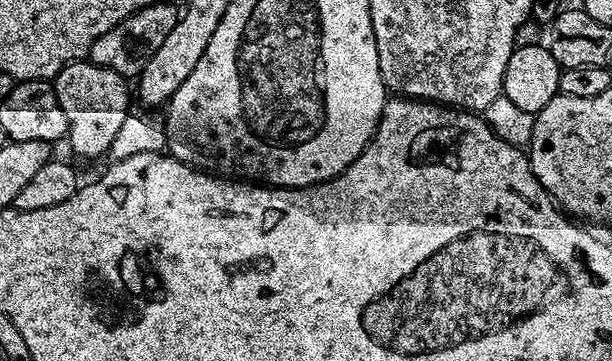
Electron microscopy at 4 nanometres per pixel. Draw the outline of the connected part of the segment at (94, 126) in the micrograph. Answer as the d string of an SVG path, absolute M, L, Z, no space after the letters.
M90 61L68 63L57 73L54 80L56 96L58 105L62 105L66 113L66 143L72 146L74 154L84 159L96 159L99 155L107 156L111 152L114 137L118 137L118 129L122 129L130 114L128 87L124 83L127 83L125 76Z

